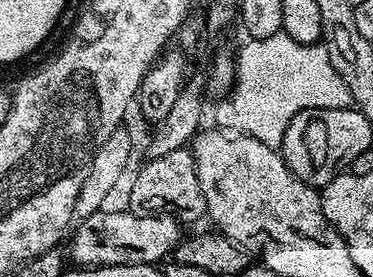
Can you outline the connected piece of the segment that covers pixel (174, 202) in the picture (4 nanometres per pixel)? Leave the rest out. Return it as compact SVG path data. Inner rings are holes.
M191 147L179 148L171 154L162 154L162 158L154 158L145 163L145 168L132 180L132 189L128 192L127 207L136 216L172 216L175 220L187 222L187 220L204 220L208 207L206 198L202 194L202 186L198 182L196 173L196 159L192 156Z

